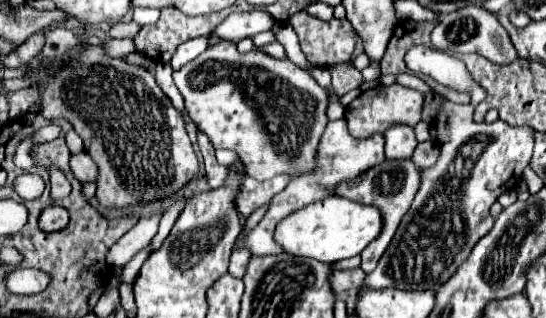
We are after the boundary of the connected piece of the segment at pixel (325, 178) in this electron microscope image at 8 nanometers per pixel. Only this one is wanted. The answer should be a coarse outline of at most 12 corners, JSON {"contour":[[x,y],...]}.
{"contour":[[344,118],[328,124],[316,172],[290,180],[236,246],[280,254],[274,226],[384,162],[384,136],[356,140]]}

